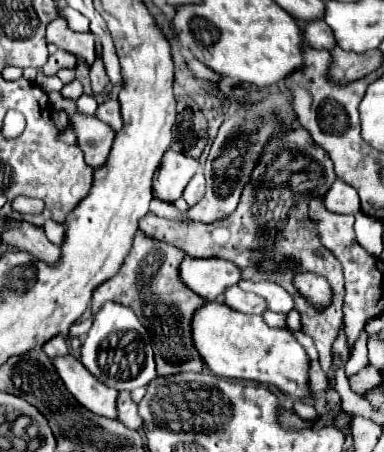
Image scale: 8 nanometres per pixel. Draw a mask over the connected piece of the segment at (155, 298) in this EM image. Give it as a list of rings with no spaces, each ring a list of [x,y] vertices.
[[[138,231],[134,237],[134,245],[126,255],[120,271],[96,289],[91,301],[93,314],[96,314],[106,301],[118,301],[120,305],[130,307],[138,315],[138,319],[152,337],[158,375],[200,371],[204,367],[190,339],[192,313],[204,301],[202,297],[192,293],[186,285],[182,285],[182,281],[178,279],[178,265],[182,259],[184,259],[184,251],[164,241],[154,241],[146,237],[142,231]]]

